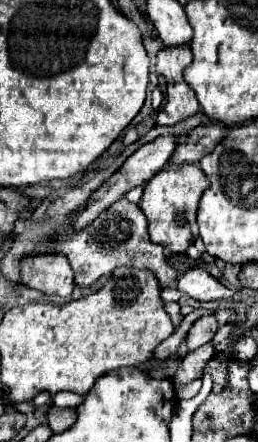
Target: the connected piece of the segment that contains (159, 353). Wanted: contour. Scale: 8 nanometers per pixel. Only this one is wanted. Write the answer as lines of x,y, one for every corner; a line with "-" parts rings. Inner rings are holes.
201,308
195,309
195,311
189,313
189,315
185,315
183,321
181,321
181,325
175,329
175,333
173,333
169,339
165,339
165,341
155,349
155,357
157,357
157,359
167,359
167,357
175,355
175,353
177,353
177,347
181,345
181,341
183,341
185,335
187,335
189,327
191,327
199,317
203,317
203,315
207,315
207,313
211,313
211,311

